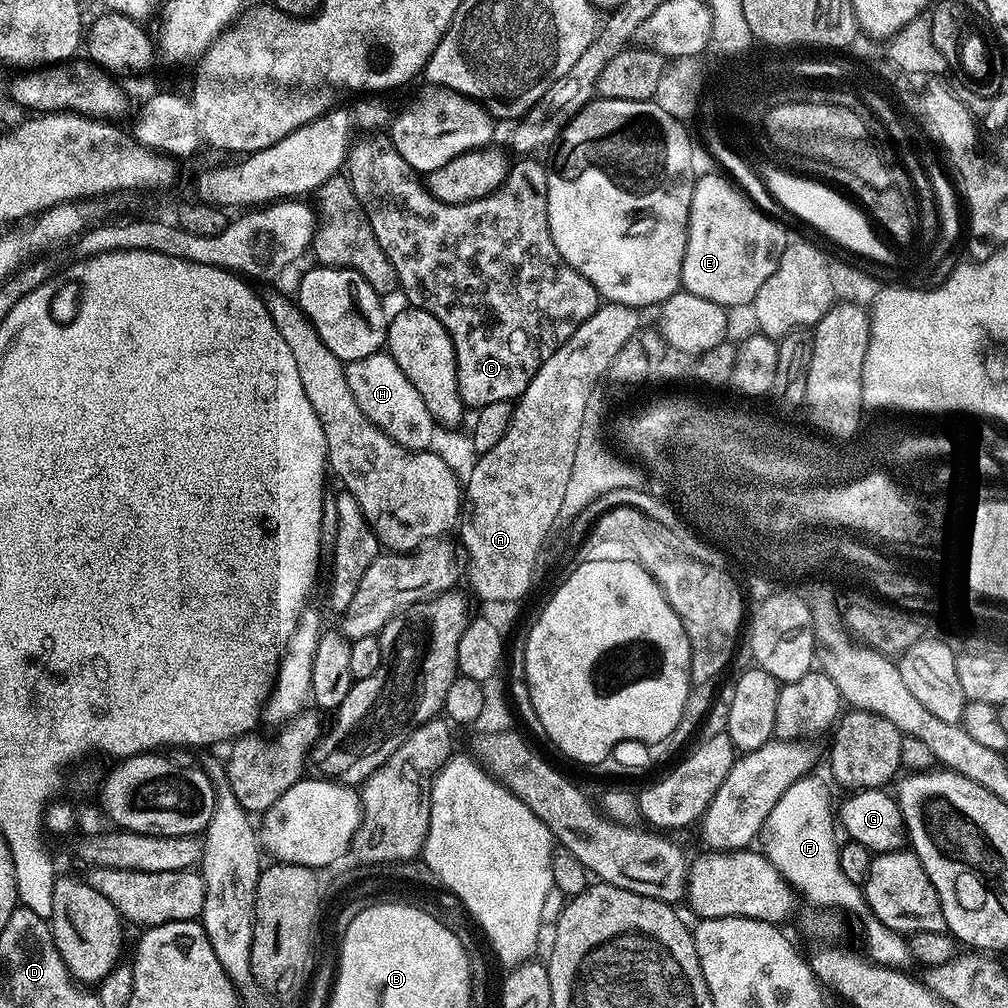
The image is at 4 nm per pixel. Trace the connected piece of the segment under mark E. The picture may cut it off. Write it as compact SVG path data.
M719 171L697 176L694 194L690 202L690 218L688 219L688 241L686 254L682 262L683 291L698 294L698 298L706 298L710 302L722 305L726 310L751 305L758 290L762 290L762 282L774 274L778 262L784 253L784 247L790 243L788 232L776 220L768 217L767 211L761 210L740 190L727 175Z

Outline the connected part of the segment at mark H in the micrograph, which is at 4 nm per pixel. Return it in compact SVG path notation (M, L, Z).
M381 350L366 358L358 358L345 363L346 382L350 382L350 390L354 394L354 402L358 402L358 410L378 426L394 442L403 448L422 452L433 447L432 428L434 421L430 410L426 410L426 402L422 402L418 390L410 386L410 378L398 370L398 362Z

